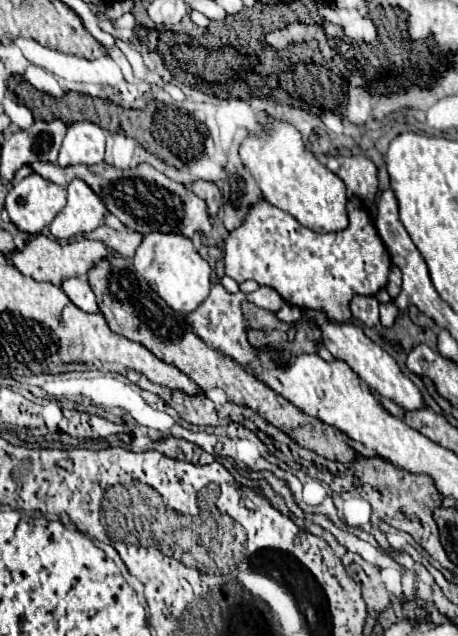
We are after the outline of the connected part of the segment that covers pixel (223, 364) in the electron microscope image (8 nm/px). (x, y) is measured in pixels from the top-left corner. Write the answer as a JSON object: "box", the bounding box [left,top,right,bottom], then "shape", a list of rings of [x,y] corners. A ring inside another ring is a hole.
{"box":[89,256,359,462],"shape":[[[115,256],[111,260],[99,262],[89,272],[89,284],[97,296],[97,302],[101,306],[101,312],[109,324],[109,328],[133,342],[143,344],[147,350],[151,350],[159,360],[173,364],[183,374],[187,374],[191,380],[195,380],[203,390],[221,388],[225,390],[229,402],[249,406],[255,410],[265,422],[273,424],[275,428],[283,430],[287,436],[291,436],[299,446],[309,448],[317,452],[323,458],[335,460],[335,462],[355,462],[359,458],[359,452],[351,446],[347,434],[341,430],[301,430],[301,410],[293,406],[289,400],[279,396],[275,390],[271,390],[265,382],[261,382],[255,374],[233,362],[231,358],[223,356],[221,352],[209,348],[187,324],[187,320],[171,310],[153,290],[147,286],[147,282],[137,274],[137,270],[121,256]]]}

